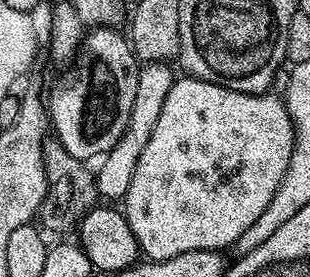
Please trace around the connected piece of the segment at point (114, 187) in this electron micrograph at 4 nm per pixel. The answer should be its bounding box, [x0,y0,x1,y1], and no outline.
[95,61,174,199]

